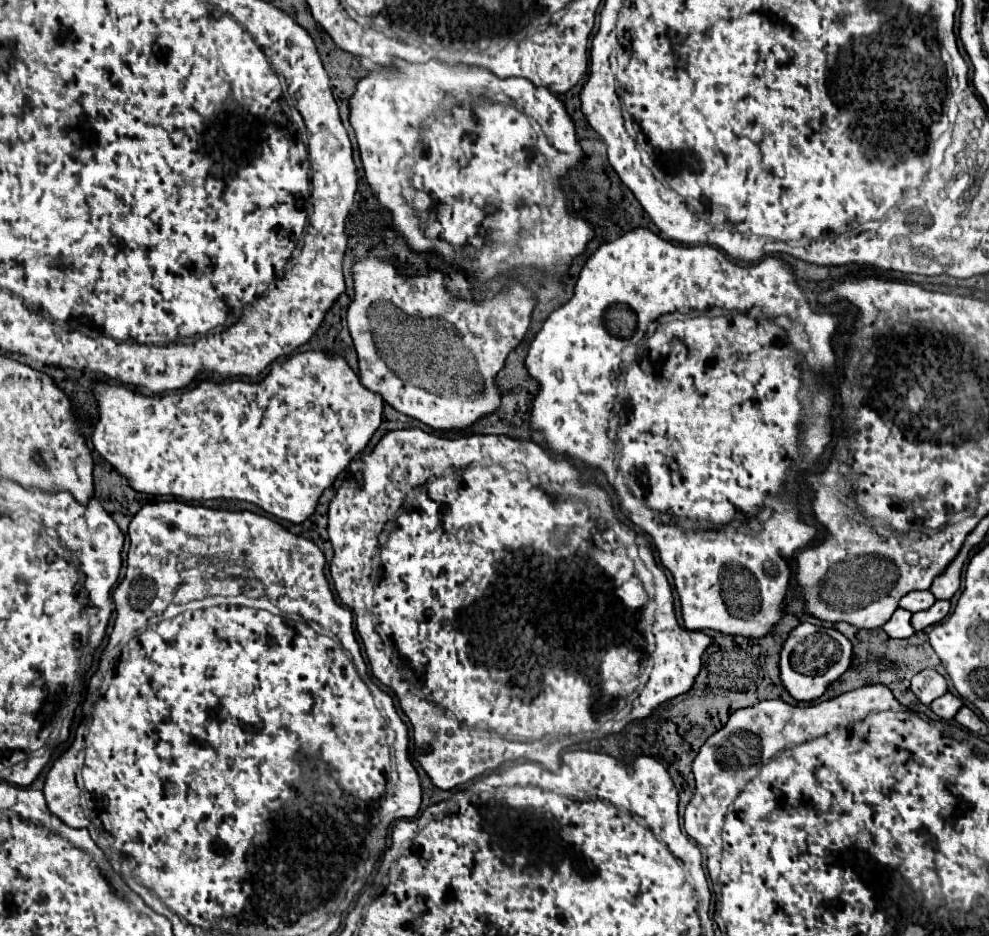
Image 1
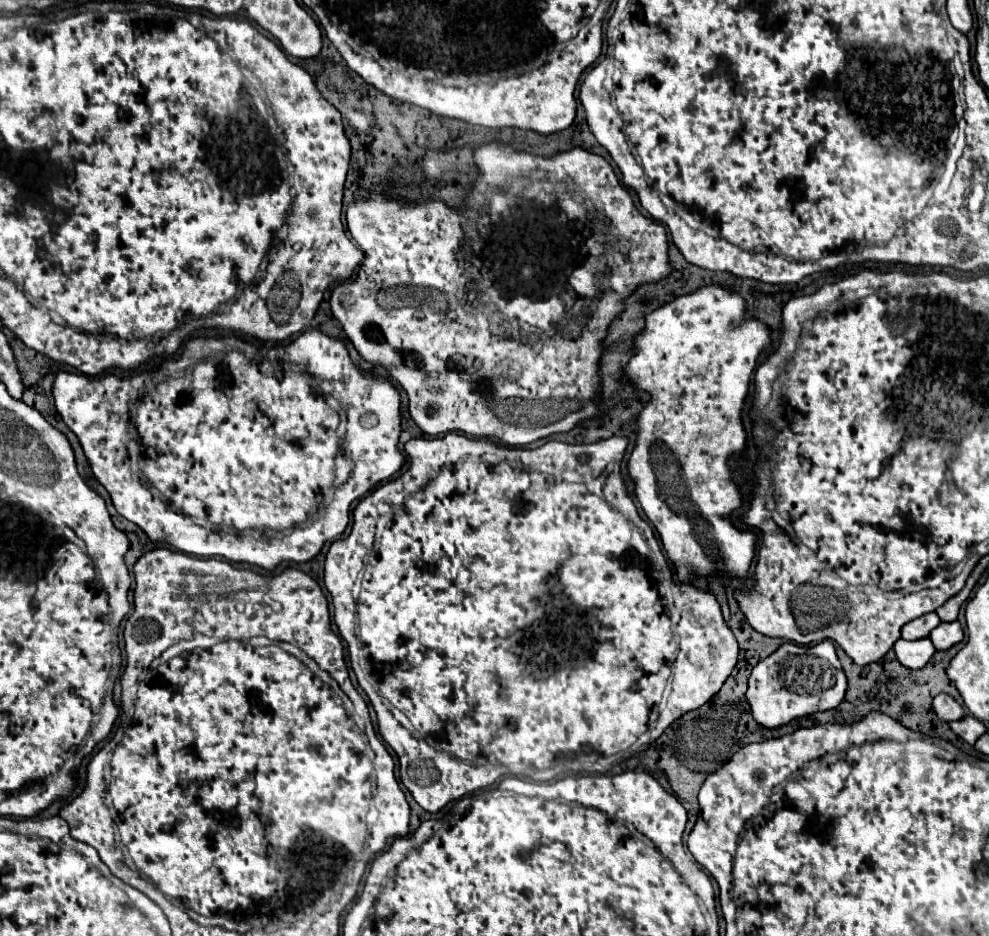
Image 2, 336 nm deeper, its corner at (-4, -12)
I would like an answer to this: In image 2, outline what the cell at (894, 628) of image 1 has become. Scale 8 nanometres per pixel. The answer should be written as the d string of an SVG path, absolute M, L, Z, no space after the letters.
M899 638L893 646L899 662L911 670L923 668L923 664L927 664L927 660L935 654L935 646L931 644L929 638L921 638L921 640L903 640Z

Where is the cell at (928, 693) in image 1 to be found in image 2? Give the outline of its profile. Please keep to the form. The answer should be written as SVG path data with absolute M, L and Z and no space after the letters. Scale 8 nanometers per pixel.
M939 694L933 698L933 710L935 714L945 720L945 722L951 722L951 720L959 720L963 718L963 708L949 696L949 694Z

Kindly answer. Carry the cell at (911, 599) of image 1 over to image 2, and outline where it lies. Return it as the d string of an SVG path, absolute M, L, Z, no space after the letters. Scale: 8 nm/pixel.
M929 612L929 614L923 614L911 622L907 622L903 628L901 628L901 638L905 640L917 640L917 638L927 638L929 632L939 624L939 616L935 612Z

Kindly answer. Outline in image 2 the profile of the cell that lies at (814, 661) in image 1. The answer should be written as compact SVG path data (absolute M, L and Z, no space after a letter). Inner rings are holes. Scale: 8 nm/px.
M795 642L781 644L771 656L761 660L751 676L747 688L747 702L755 720L765 728L779 728L789 724L793 718L809 716L821 710L835 708L847 690L845 672L835 656L835 652L811 654L807 646L799 646ZM791 648L799 648L799 654L793 654Z

